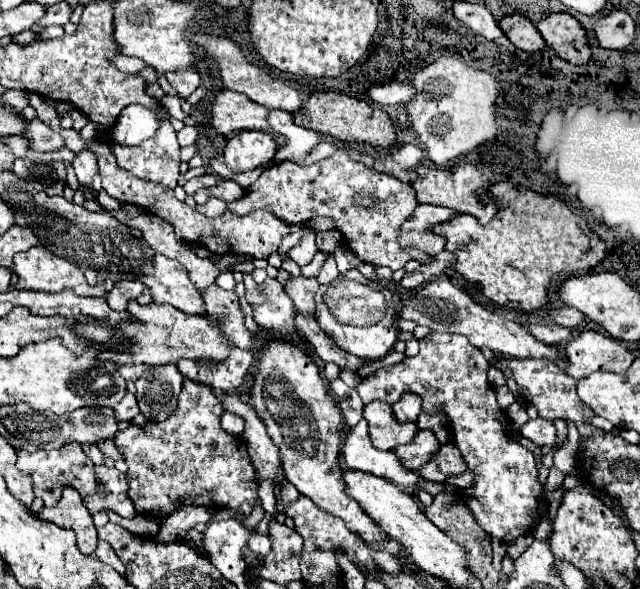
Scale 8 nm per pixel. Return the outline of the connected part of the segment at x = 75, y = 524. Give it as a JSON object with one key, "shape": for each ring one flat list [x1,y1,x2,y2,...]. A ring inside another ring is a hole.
{"shape":[[63,489,61,499,53,507,43,507,39,511,43,521,51,521,63,529,73,529,77,535,77,545,83,555,93,555,97,547,97,529,93,517,83,505,83,499,75,489]]}

